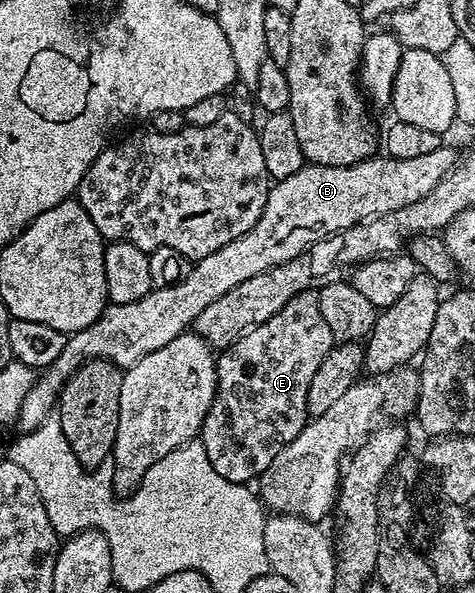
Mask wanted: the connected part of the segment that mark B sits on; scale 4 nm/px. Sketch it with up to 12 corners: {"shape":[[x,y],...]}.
{"shape":[[448,145],[406,161],[313,163],[190,277],[71,332],[18,423],[49,422],[84,363],[170,345],[234,285],[429,195]]}

